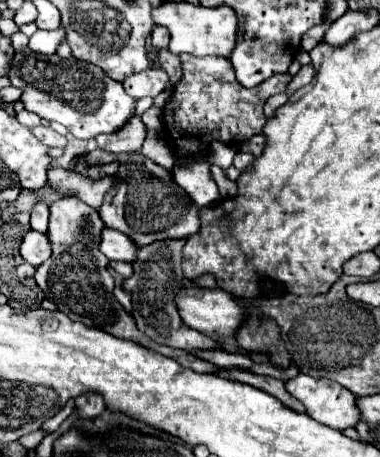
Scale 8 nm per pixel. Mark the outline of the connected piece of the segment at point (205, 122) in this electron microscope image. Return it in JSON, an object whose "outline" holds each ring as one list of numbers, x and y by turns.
{"outline":[[180,55,180,61,186,65,184,79,178,81,178,85,172,91,172,99,164,107,168,145,172,147,174,157,178,161,194,155,206,155,210,151,212,141,236,145,262,133,262,127,266,123,262,107,266,99,270,95,284,93,288,83,292,81,290,73,280,73,260,83,260,87,246,89,240,87,240,83,236,83,230,59,224,57,198,59,192,55]]}

